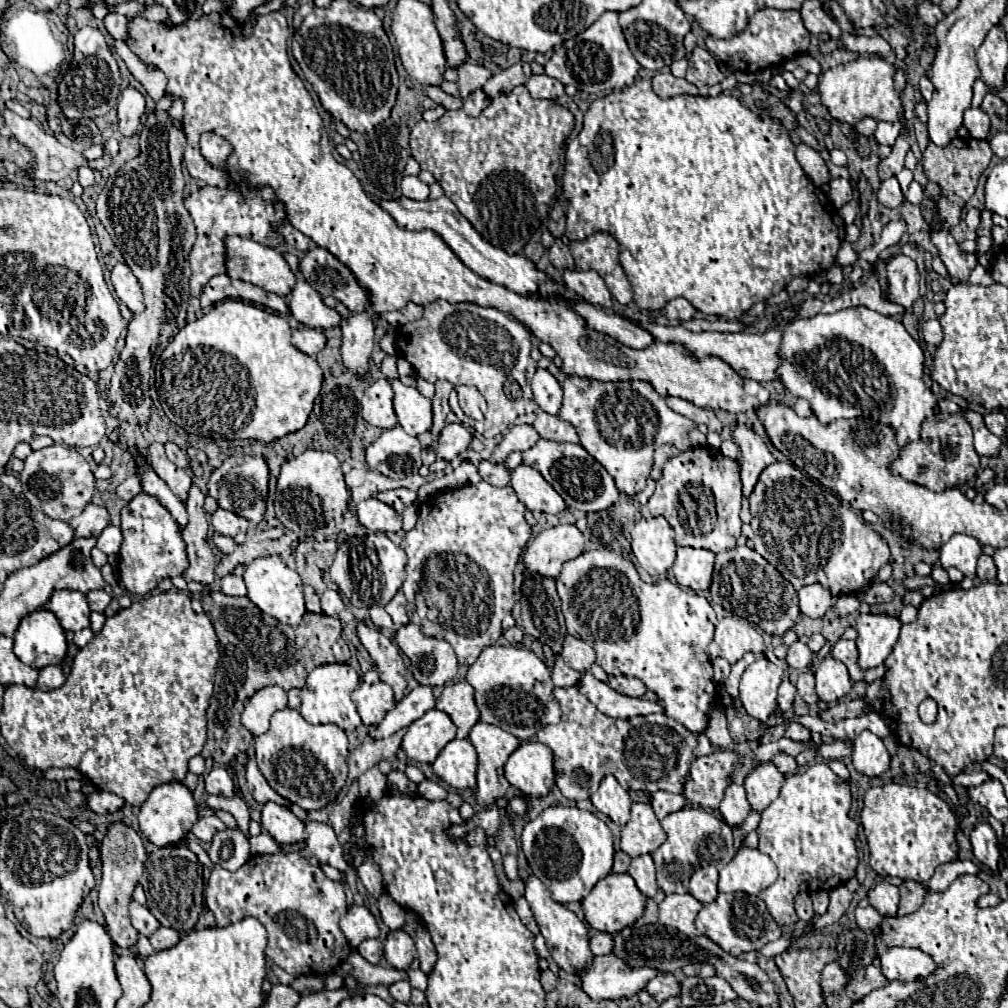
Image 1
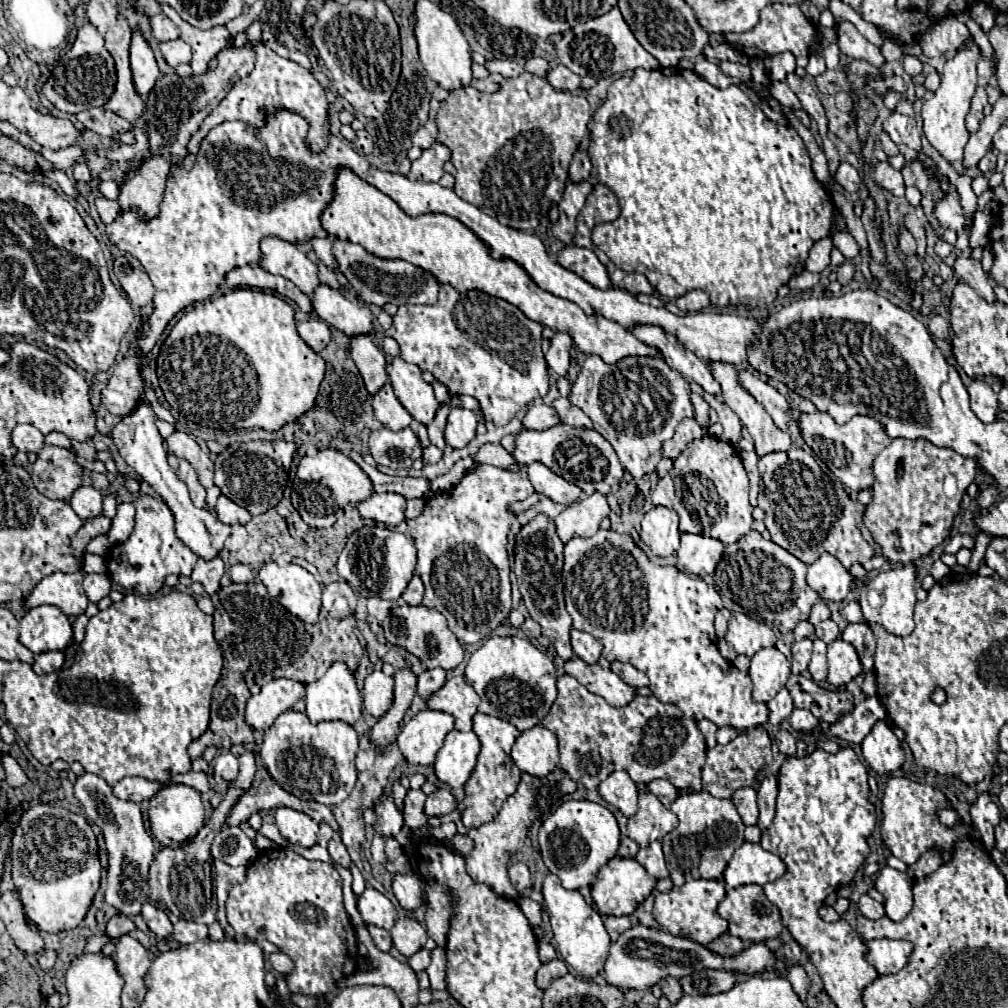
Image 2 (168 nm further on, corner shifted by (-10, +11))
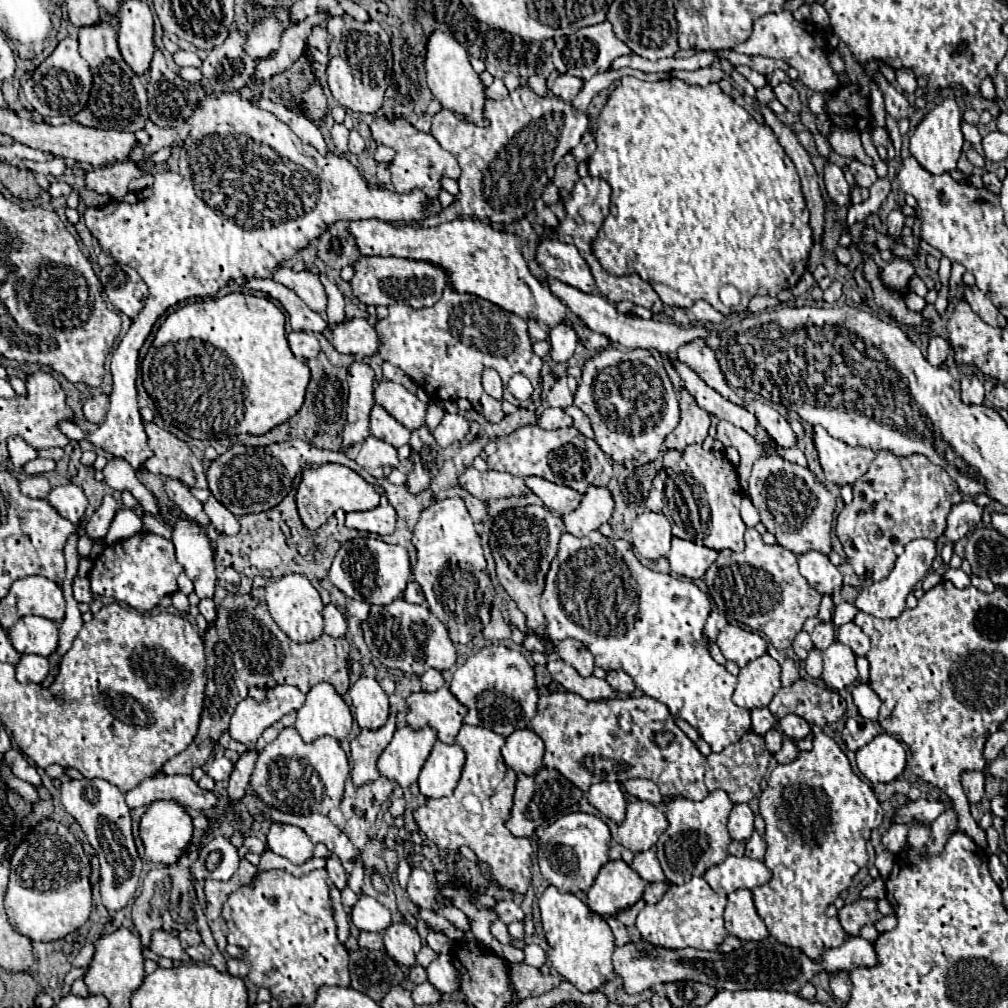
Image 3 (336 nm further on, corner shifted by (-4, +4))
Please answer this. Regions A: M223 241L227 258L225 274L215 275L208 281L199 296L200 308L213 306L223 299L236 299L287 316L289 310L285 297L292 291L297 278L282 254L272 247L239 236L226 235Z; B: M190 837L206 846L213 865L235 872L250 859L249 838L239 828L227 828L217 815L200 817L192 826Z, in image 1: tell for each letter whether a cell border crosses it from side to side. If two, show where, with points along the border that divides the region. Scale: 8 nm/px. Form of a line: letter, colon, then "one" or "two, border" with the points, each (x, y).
A: two, border (225, 274), (235, 279), (256, 284), (284, 298)
B: two, border (225, 826), (223, 829), (218, 830), (205, 845)

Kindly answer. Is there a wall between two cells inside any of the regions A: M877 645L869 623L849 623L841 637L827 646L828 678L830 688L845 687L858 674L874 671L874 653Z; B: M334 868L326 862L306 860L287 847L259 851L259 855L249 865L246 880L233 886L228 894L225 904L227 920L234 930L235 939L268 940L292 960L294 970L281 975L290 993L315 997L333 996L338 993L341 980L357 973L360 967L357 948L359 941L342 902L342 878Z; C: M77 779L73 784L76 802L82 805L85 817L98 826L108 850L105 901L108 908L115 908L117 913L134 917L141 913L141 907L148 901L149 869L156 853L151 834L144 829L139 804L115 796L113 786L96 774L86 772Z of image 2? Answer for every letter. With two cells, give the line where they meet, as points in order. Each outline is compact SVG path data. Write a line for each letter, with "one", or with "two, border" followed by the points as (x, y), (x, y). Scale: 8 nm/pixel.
A: two, border (840, 637), (853, 647), (864, 671)
B: one
C: one

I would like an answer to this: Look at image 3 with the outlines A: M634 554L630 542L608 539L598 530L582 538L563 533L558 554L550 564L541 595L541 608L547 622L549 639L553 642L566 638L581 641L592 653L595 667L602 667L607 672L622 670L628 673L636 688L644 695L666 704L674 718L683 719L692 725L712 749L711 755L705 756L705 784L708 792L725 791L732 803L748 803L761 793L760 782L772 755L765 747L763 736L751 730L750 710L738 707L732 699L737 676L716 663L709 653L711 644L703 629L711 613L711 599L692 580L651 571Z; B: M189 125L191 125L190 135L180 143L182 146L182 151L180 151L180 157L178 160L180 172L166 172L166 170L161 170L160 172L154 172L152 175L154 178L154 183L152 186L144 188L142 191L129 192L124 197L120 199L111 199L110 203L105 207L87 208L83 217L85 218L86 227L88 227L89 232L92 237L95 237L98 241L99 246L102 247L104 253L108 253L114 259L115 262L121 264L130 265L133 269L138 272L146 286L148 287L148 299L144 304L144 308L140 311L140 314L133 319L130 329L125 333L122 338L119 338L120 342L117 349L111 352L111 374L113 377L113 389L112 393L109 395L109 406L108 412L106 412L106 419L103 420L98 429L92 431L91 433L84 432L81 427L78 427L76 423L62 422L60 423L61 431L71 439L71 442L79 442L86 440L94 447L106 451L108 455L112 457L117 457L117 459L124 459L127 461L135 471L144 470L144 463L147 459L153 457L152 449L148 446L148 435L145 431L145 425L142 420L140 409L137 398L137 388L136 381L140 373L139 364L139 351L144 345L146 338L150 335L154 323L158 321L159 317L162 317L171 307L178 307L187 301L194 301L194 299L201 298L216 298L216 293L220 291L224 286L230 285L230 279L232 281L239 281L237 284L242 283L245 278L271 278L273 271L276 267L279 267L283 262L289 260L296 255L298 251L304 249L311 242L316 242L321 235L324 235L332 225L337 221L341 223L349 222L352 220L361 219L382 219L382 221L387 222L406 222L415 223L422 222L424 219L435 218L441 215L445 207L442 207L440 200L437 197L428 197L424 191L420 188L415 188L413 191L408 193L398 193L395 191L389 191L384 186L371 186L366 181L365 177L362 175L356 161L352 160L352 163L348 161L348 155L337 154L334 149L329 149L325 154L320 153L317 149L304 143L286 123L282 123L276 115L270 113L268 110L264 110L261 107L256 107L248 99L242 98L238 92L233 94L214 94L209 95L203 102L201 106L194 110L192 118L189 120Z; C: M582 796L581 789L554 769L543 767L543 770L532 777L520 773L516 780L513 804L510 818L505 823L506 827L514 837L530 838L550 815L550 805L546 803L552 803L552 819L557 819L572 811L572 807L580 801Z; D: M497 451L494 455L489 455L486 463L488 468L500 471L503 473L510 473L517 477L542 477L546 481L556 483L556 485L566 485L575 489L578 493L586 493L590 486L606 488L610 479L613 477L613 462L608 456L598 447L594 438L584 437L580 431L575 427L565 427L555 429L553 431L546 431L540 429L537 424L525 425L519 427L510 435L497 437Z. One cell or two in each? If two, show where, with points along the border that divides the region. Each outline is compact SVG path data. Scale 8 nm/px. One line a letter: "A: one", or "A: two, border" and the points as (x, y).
A: two, border (751, 731), (747, 731), (736, 742), (726, 746), (719, 752), (712, 752)
B: one
C: one
D: one

